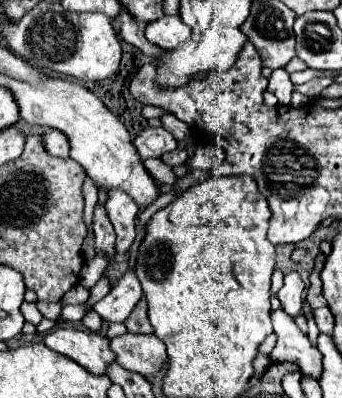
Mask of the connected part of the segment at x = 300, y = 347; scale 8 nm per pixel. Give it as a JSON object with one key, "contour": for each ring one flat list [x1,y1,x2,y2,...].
{"contour":[[281,308,271,312,273,332,277,334,277,346,271,350,273,362,295,362,305,376,321,376,321,354,311,346,307,336,295,326,293,318,287,316]]}

